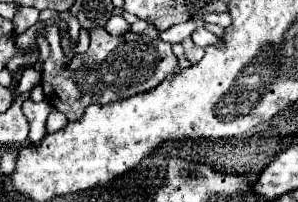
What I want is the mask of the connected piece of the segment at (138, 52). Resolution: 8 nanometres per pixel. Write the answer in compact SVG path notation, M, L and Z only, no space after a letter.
M90 29L90 47L86 53L76 55L74 59L68 59L62 51L52 49L48 59L44 61L42 67L42 89L46 95L46 101L58 109L60 113L64 113L68 117L68 121L76 121L78 117L84 115L84 109L96 101L96 103L112 103L112 101L120 101L122 97L128 99L136 93L144 93L154 89L156 85L160 85L168 75L176 75L180 71L178 67L178 59L170 49L170 43L162 41L160 37L148 37L148 35L140 35L140 33L124 33L120 37L114 37L110 33L106 33L104 29Z

